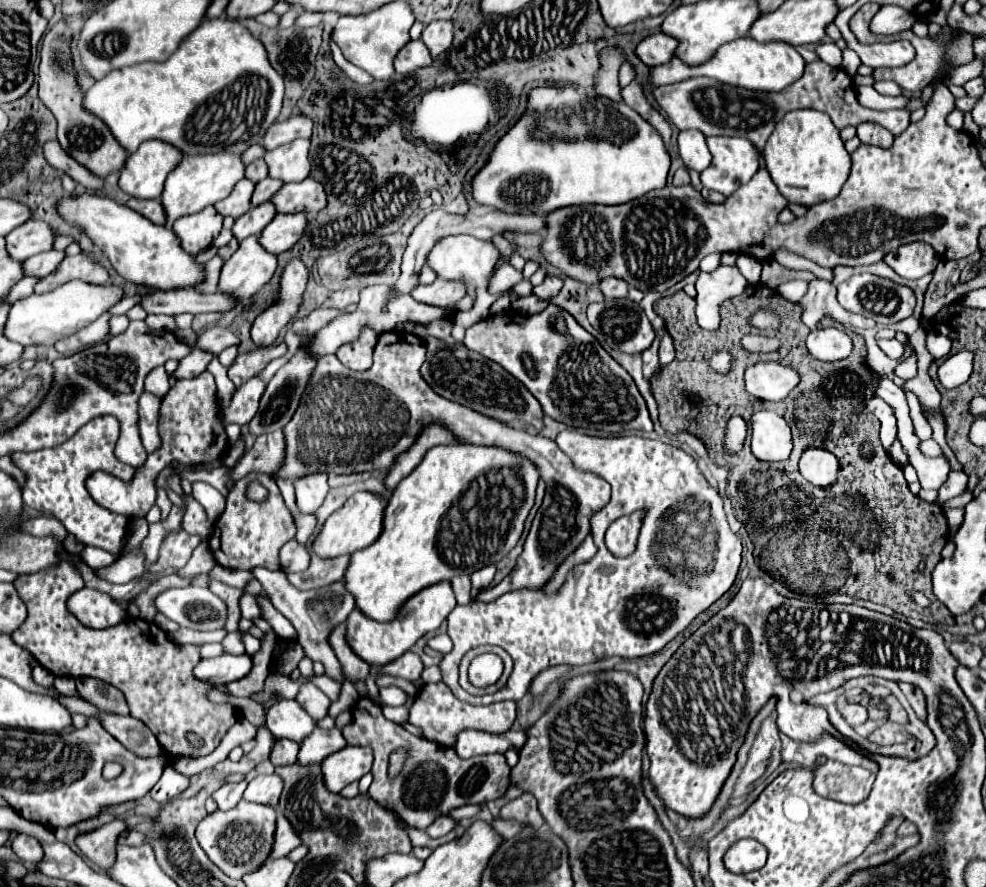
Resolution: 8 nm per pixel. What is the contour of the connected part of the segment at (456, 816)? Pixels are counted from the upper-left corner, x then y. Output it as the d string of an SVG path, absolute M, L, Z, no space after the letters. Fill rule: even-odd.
M467 804L467 806L463 806L463 808L451 810L451 812L449 812L449 816L451 816L455 822L461 822L461 820L465 820L465 818L471 818L471 816L475 816L477 812L479 812L479 806Z

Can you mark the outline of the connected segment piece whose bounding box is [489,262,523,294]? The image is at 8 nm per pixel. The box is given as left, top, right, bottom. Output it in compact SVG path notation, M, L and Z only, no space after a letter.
M505 262L505 264L497 270L497 274L493 276L491 286L489 286L489 292L491 292L491 294L499 294L499 292L503 292L503 290L511 290L511 286L513 286L513 284L519 284L521 280L523 280L523 272L521 272L521 270L515 270L515 268L511 266L511 262Z

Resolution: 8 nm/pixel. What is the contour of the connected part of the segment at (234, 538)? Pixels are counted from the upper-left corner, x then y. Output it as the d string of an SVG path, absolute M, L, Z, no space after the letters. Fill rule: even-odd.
M249 474L243 480L235 482L229 490L226 498L225 512L215 522L215 530L209 538L211 552L217 560L217 564L227 568L239 568L249 570L253 566L263 566L269 570L279 570L279 550L281 546L295 536L295 524L293 518L283 502L283 496L269 474ZM251 482L259 482L267 488L267 498L263 504L251 504L247 498L247 486Z

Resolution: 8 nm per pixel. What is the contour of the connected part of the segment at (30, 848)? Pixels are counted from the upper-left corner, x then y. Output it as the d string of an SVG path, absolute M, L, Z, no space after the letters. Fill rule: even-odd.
M17 834L13 840L13 852L23 860L23 862L33 862L39 864L43 860L43 848L41 844L25 834Z

